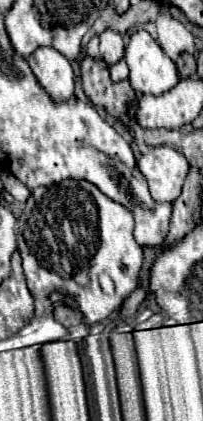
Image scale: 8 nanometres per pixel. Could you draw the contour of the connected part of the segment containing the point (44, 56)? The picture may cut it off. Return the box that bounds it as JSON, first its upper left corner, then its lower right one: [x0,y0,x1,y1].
[27,47,75,103]

